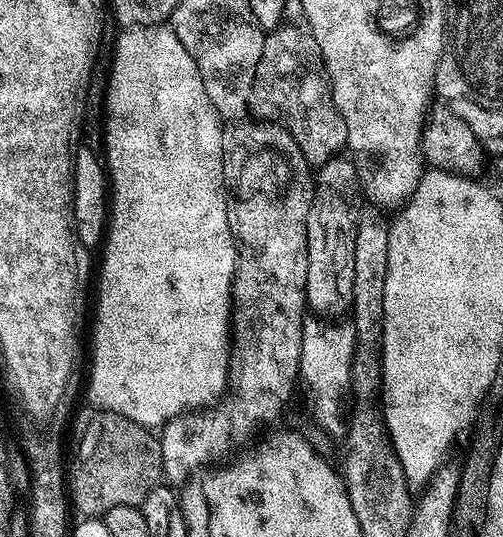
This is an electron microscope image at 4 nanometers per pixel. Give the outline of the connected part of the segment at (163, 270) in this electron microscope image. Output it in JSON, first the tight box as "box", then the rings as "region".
{"box":[86,24,230,427],"region":[[[167,24],[134,25],[125,28],[121,33],[124,34],[116,41],[116,54],[112,57],[112,74],[108,77],[108,118],[104,121],[104,129],[108,134],[104,137],[104,149],[108,152],[108,159],[106,157],[106,173],[110,178],[110,220],[107,222],[106,240],[102,245],[102,248],[104,247],[104,262],[100,265],[100,298],[96,301],[96,330],[92,333],[92,378],[90,378],[89,381],[87,378],[86,387],[88,383],[88,397],[97,405],[95,407],[97,410],[106,413],[121,413],[122,415],[126,415],[126,419],[134,419],[134,423],[138,423],[139,425],[160,427],[169,419],[179,418],[189,411],[204,411],[209,407],[215,406],[216,404],[214,403],[223,395],[224,388],[226,388],[227,385],[229,388],[230,385],[230,377],[228,381],[228,341],[224,338],[224,336],[226,336],[224,321],[228,317],[228,267],[218,261],[220,251],[222,251],[222,247],[224,247],[224,239],[228,239],[228,221],[222,219],[222,195],[220,193],[224,135],[222,133],[220,112],[214,107],[214,103],[210,103],[210,95],[204,90],[202,75],[198,71],[198,67],[194,63],[190,51],[186,51],[186,47],[182,47],[182,43],[173,29]]]}

